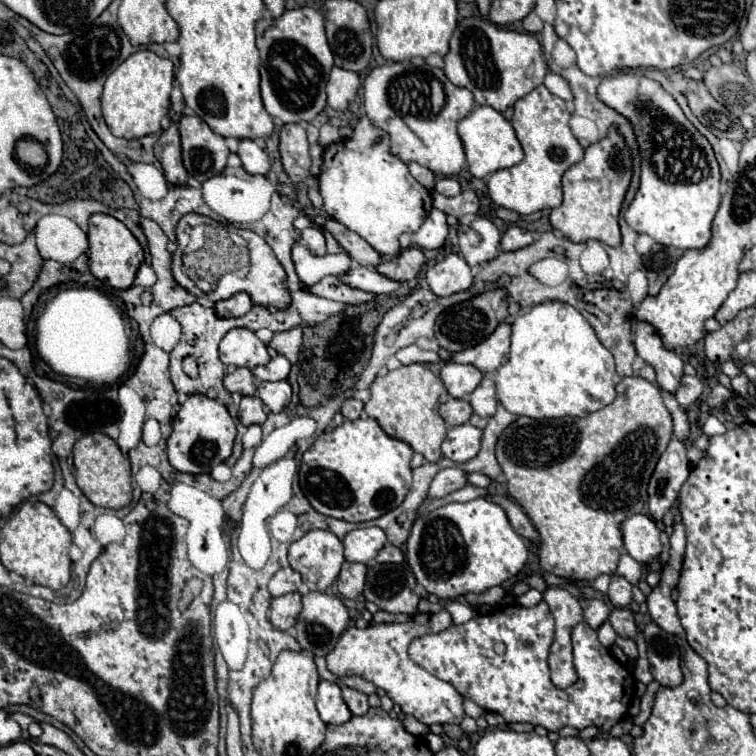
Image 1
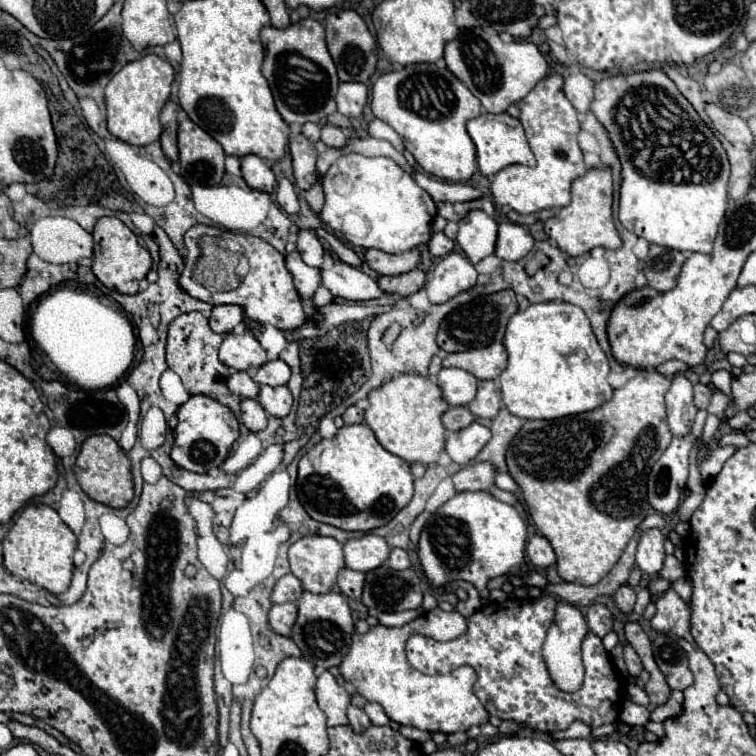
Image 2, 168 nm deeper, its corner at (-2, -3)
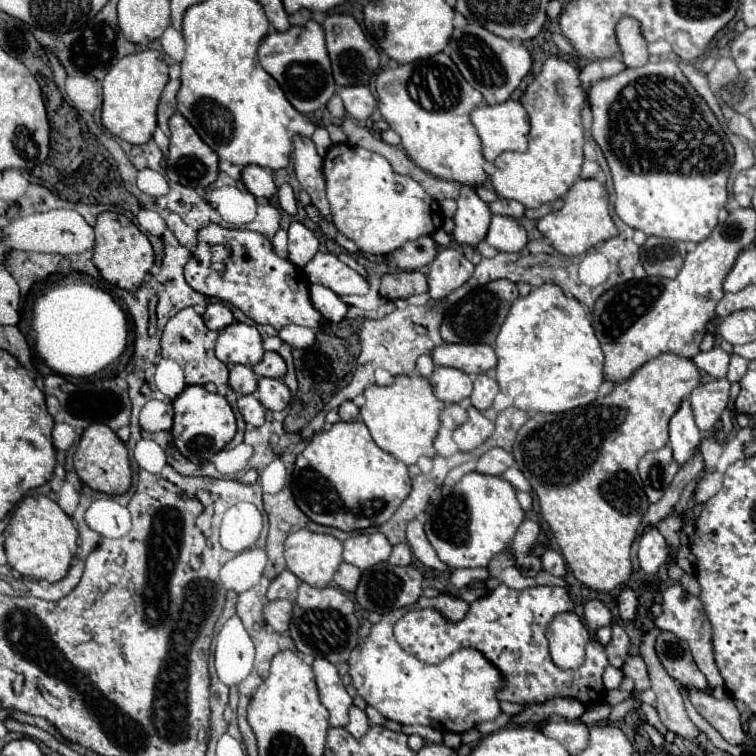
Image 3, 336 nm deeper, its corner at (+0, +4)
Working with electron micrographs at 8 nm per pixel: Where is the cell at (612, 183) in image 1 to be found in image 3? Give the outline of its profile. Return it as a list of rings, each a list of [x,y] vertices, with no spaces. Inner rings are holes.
[[[580,178],[566,194],[564,206],[558,212],[550,212],[538,220],[538,230],[552,242],[552,246],[566,256],[576,256],[586,252],[588,248],[604,242],[608,238],[618,236],[618,228],[610,218],[608,206],[608,190],[598,180],[584,180]]]

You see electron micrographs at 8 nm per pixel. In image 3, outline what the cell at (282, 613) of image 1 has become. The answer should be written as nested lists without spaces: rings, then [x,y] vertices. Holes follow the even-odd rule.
[[[274,600],[268,602],[264,608],[264,620],[276,630],[286,632],[292,620],[292,602],[290,600]]]

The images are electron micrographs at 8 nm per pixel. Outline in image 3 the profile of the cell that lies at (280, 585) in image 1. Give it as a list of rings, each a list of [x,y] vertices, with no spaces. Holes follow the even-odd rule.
[[[284,570],[280,576],[276,576],[268,588],[268,600],[280,600],[280,598],[286,598],[286,600],[296,600],[296,590],[300,586],[300,580],[290,572],[290,570]]]

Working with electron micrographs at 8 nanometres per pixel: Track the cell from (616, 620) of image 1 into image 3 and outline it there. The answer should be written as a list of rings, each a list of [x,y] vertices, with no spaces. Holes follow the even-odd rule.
[[[658,630],[644,632],[644,638],[640,642],[640,656],[644,658],[650,674],[650,688],[656,694],[656,710],[660,716],[660,722],[674,734],[680,734],[684,738],[696,738],[698,730],[696,726],[688,720],[682,704],[680,690],[676,686],[676,680],[668,676],[664,666],[660,664],[656,650],[654,650],[654,640],[658,636]]]

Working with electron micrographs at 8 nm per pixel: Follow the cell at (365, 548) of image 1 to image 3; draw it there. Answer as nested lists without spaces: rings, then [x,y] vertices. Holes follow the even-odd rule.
[[[364,532],[344,542],[344,562],[366,570],[378,562],[388,560],[392,544],[382,532]]]

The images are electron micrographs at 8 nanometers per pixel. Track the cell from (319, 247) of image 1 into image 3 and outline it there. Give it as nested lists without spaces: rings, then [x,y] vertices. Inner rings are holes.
[[[292,222],[288,228],[288,254],[292,264],[304,268],[304,264],[308,264],[316,252],[318,238],[314,236],[314,232],[300,222]]]

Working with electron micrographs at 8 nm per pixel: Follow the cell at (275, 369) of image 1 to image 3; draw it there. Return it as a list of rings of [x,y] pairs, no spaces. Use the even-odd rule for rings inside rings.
[[[266,352],[262,362],[254,364],[252,370],[258,374],[258,376],[268,376],[268,378],[282,378],[286,374],[286,362],[282,360],[280,354],[276,352]]]

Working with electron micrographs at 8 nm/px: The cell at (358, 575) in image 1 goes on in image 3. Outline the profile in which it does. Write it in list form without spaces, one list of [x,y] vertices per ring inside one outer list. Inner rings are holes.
[[[342,562],[340,568],[338,568],[336,574],[334,574],[334,582],[336,582],[342,590],[346,590],[346,592],[354,592],[356,586],[358,586],[358,582],[360,582],[360,568]]]

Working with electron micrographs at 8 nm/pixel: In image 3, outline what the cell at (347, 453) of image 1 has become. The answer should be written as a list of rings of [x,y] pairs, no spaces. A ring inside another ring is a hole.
[[[340,420],[330,430],[318,432],[298,454],[292,494],[310,520],[346,532],[362,530],[384,524],[396,512],[410,494],[410,474],[404,462],[376,446],[364,422]]]

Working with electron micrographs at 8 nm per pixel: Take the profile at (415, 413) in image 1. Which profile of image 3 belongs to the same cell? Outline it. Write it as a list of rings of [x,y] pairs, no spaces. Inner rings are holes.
[[[418,374],[394,376],[394,382],[388,386],[368,386],[364,398],[366,404],[360,408],[360,418],[384,452],[402,460],[406,466],[416,464],[420,456],[436,456],[434,438],[440,430],[440,412],[444,410],[444,402],[434,396],[428,378]]]

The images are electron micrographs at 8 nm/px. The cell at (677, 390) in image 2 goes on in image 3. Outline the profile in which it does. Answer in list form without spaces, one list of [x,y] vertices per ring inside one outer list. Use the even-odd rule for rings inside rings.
[[[688,398],[680,402],[680,408],[670,418],[670,448],[674,452],[674,460],[682,466],[700,444],[702,436],[698,426],[694,424],[692,404]]]

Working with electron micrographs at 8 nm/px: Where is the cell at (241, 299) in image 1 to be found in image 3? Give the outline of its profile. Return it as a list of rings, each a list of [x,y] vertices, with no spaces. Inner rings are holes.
[[[222,302],[208,304],[206,314],[204,314],[204,324],[210,330],[222,330],[222,328],[230,326],[232,322],[234,322],[234,316],[232,316],[232,312],[230,312],[228,306],[224,306]]]

